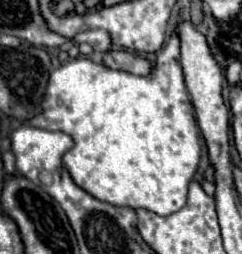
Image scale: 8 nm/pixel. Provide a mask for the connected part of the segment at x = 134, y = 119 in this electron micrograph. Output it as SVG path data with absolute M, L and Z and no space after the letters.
M173 30L169 42L161 48L161 52L157 52L157 64L149 76L133 76L129 72L111 70L105 64L97 64L85 56L79 56L51 72L47 90L43 94L41 112L29 120L23 120L27 126L61 130L73 138L75 144L63 154L63 164L69 170L73 182L93 198L133 210L145 208L159 216L169 216L185 206L187 186L199 166L201 146L181 72L179 44L179 34Z

